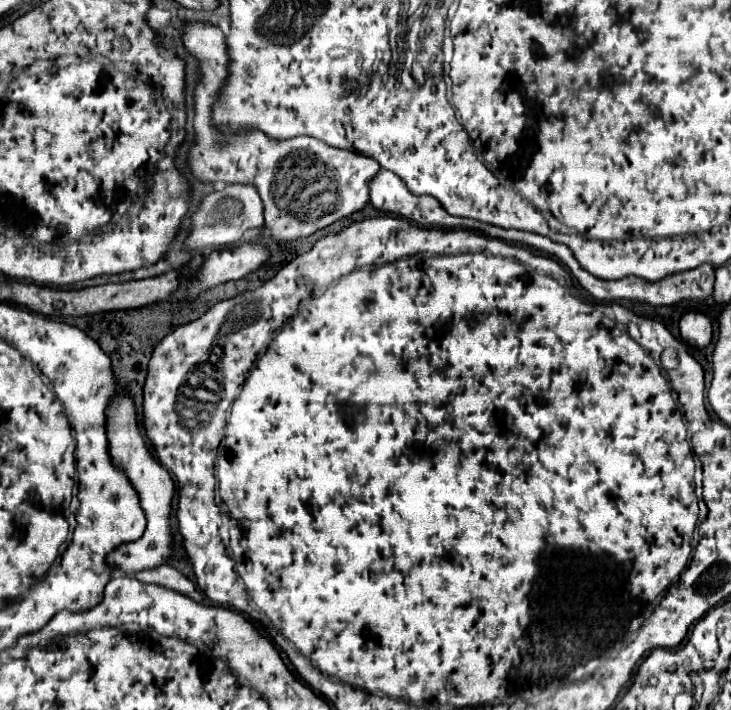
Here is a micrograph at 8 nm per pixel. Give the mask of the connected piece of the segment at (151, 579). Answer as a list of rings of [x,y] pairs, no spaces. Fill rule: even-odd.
[[[172,566],[138,572],[138,574],[136,574],[136,580],[146,582],[146,584],[160,584],[160,586],[164,586],[164,588],[176,590],[176,592],[192,598],[194,602],[204,602],[204,596],[196,590],[196,586],[194,586],[184,574],[180,574],[180,572],[178,572],[176,568],[172,568]]]

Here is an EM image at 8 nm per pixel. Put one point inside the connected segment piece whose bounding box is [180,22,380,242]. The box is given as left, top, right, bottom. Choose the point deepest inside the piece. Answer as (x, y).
(305, 185)

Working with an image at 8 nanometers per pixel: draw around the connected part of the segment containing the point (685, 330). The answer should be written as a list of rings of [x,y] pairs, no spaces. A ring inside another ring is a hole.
[[[686,310],[680,320],[680,336],[694,348],[706,348],[712,340],[712,322],[698,310]]]

